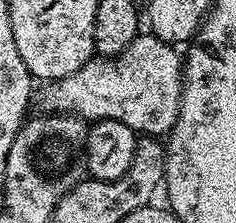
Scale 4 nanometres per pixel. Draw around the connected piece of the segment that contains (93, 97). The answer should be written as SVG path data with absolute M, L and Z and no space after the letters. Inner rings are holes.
M152 34L138 35L137 39L125 49L127 58L121 55L116 57L117 64L109 68L109 58L91 59L91 66L95 70L87 70L87 76L95 72L97 84L91 84L89 88L56 88L52 82L46 83L45 104L48 111L53 114L82 114L86 112L92 118L108 118L110 120L122 120L126 126L132 128L134 132L144 133L144 128L149 128L153 124L152 135L157 138L164 137L173 129L173 124L177 121L177 106L181 99L182 81L179 77L183 72L183 56L177 53L178 49L174 45L163 42L158 36Z

